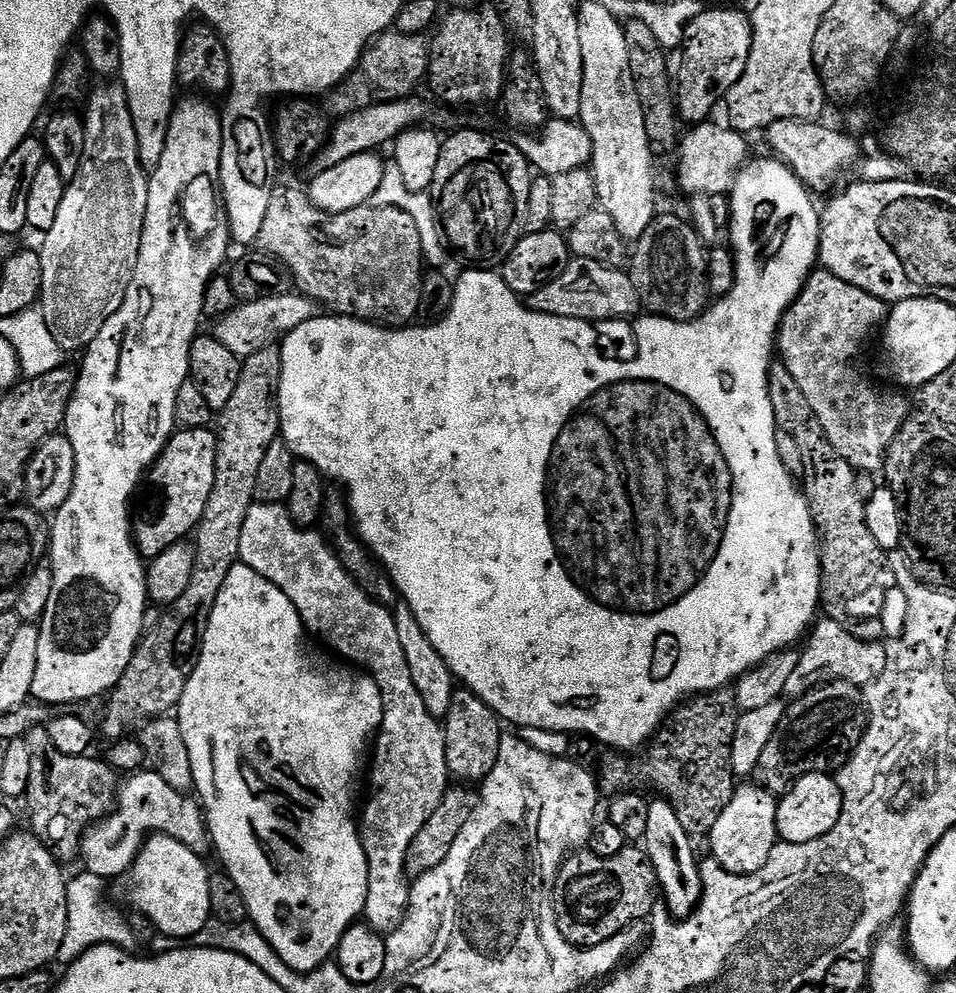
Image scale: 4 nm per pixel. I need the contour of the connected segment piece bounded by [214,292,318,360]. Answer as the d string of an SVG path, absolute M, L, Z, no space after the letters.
M287 292L270 298L243 301L216 321L214 335L216 340L229 347L230 352L243 360L264 348L275 345L302 322L310 321L318 314L318 306L299 292Z

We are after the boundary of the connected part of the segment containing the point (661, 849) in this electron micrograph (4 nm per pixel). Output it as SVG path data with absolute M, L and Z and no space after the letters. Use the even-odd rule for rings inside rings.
M656 798L651 801L646 834L642 844L652 860L663 903L664 900L668 903L667 911L676 918L691 916L700 907L702 893L705 889L702 868L692 848L692 837L688 835L682 822L678 822L678 814L667 800Z

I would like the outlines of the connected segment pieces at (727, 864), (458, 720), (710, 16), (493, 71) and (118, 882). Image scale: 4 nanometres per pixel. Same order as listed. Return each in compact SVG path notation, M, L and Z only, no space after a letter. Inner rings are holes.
M744 782L737 787L732 795L730 806L722 810L718 822L714 822L710 833L712 838L712 853L721 868L733 872L735 876L749 876L762 866L768 864L773 850L776 849L776 805L777 797L761 788L755 782Z
M457 687L454 698L450 698L450 710L442 717L444 744L448 775L453 781L479 785L494 770L498 762L498 750L502 735L502 721L482 698L469 692L467 688Z
M705 7L686 26L686 34L680 56L680 76L678 72L678 116L688 126L703 124L709 119L712 107L727 97L728 91L742 78L746 66L750 62L752 49L752 18L747 11L739 12L736 8L708 8Z
M491 3L481 8L456 8L445 15L435 29L436 37L431 37L432 61L428 63L427 83L432 83L432 92L444 104L452 108L476 108L479 104L492 104L501 99L508 74L510 37L508 28L502 22L498 10Z
M150 835L144 841L143 848L140 849L136 861L130 866L128 872L122 874L114 880L110 892L117 896L133 912L141 912L148 915L160 934L165 936L184 936L191 938L206 926L212 916L210 906L210 868L203 864L202 856L188 849L182 842L176 841L172 837L161 835Z

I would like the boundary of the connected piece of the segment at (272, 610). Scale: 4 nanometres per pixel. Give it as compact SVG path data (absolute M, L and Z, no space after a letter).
M237 562L226 574L226 582L222 582L222 590L218 590L218 602L214 602L214 614L210 614L210 622L206 626L204 641L200 643L200 657L196 663L194 674L190 674L190 682L186 682L186 690L182 694L175 719L182 726L182 739L186 741L186 751L190 754L190 770L195 795L206 813L207 830L214 852L220 855L228 877L238 886L242 898L248 907L248 920L256 925L269 946L277 952L290 970L307 973L329 963L333 959L340 939L348 928L363 917L370 878L368 877L368 859L362 846L357 817L352 817L352 779L360 772L360 759L370 748L370 741L380 731L380 723L384 717L382 694L374 682L374 678L363 670L340 664L323 664L312 657L310 649L304 645L306 629L304 619L298 614L294 602L274 586L258 570L250 570L250 566Z

